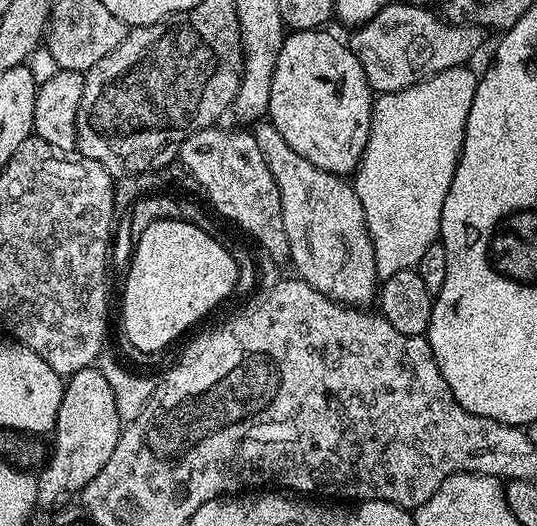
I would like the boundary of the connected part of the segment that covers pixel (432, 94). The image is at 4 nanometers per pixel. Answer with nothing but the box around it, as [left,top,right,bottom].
[353,65,477,280]

